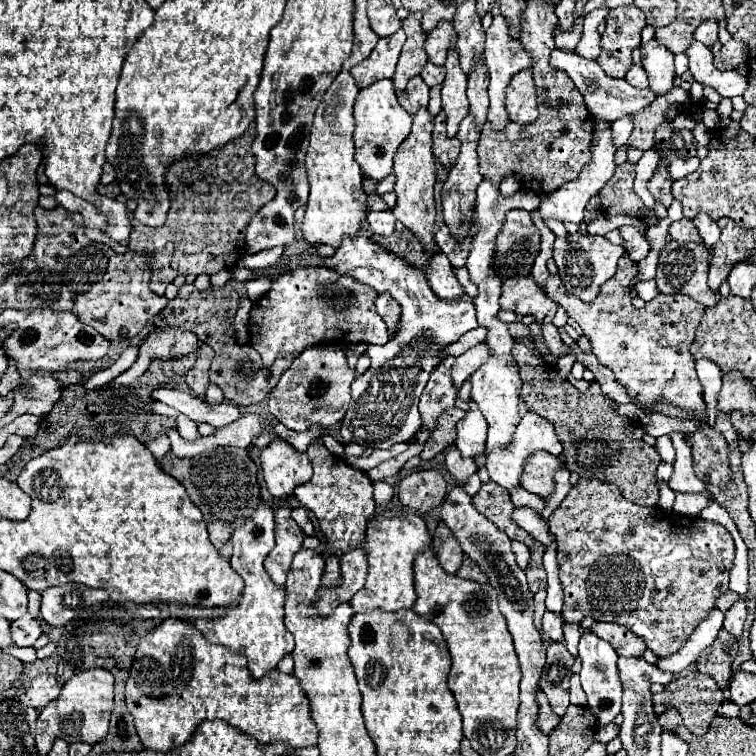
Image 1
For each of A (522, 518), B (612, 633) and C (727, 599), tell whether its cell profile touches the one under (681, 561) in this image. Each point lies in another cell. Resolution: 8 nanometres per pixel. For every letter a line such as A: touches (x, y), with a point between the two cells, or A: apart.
A: touches (548, 527)
B: touches (625, 627)
C: touches (719, 596)

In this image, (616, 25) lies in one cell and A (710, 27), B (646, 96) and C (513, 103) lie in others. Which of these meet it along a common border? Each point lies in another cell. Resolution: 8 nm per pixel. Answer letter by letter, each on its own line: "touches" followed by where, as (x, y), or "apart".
A: apart
B: touches (607, 73)
C: apart

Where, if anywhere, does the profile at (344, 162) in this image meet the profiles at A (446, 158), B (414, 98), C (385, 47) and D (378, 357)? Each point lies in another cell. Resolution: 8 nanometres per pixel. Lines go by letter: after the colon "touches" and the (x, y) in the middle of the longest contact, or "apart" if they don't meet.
A: apart
B: apart
C: touches (354, 79)
D: touches (344, 237)

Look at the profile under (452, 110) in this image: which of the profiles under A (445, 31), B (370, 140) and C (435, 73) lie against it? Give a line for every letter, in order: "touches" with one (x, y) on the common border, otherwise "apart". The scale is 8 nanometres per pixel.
A: touches (446, 54)
B: apart
C: touches (445, 75)

